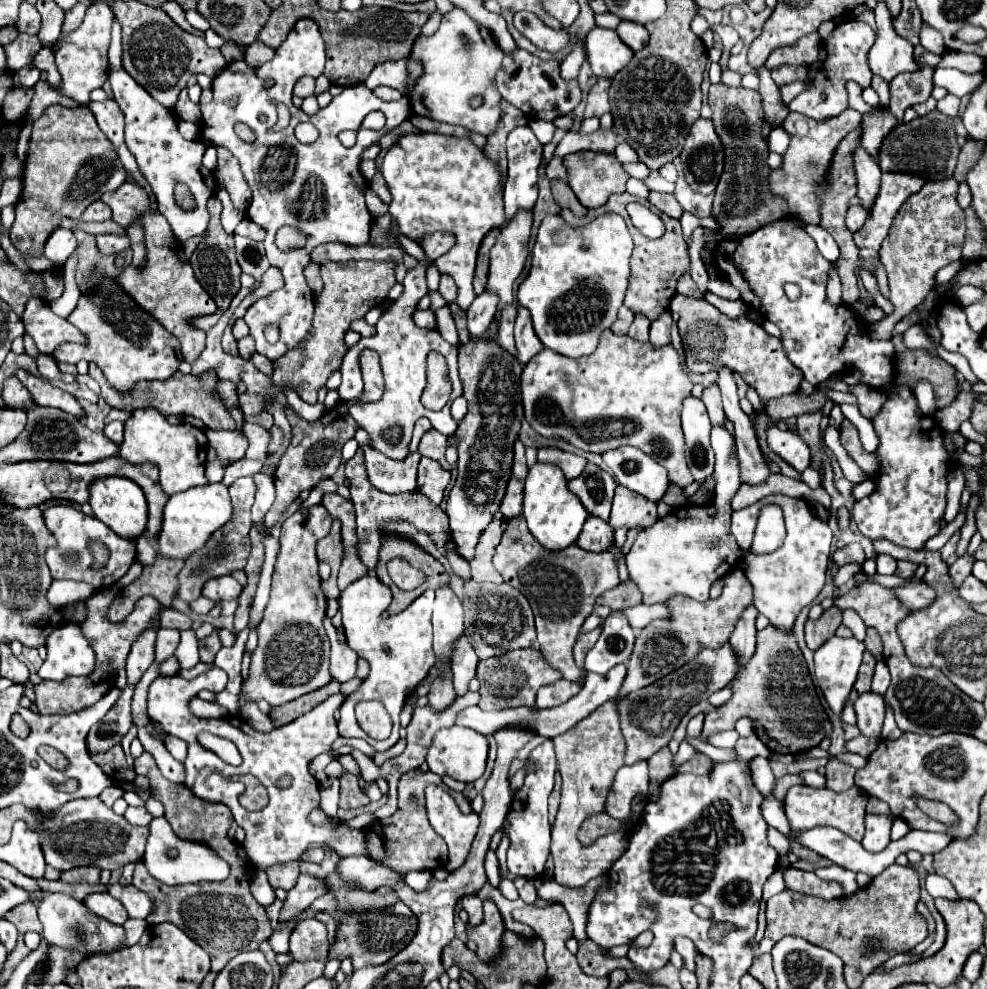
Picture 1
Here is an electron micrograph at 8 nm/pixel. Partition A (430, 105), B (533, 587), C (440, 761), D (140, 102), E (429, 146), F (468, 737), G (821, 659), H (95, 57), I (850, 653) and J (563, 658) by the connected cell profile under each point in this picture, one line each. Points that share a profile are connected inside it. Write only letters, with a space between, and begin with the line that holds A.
A
B J
C F
D
E
G I
H

